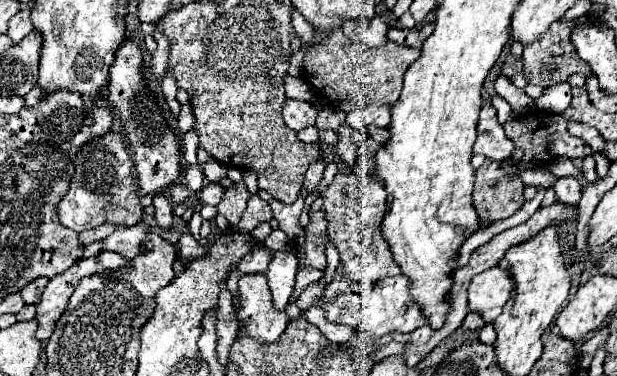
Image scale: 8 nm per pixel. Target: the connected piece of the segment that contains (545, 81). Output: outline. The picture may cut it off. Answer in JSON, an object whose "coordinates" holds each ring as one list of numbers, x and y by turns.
{"coordinates":[[555,22,551,24,551,28,547,30,547,36,543,36,543,40,539,40,539,44,529,44,523,50,523,68,525,68,525,78,529,84,539,84,543,88,551,86,551,84,559,84,559,82,567,82,567,78,571,74,583,74,589,76,591,68,587,62,583,62,573,48,573,42,569,38,573,28,573,22]]}

